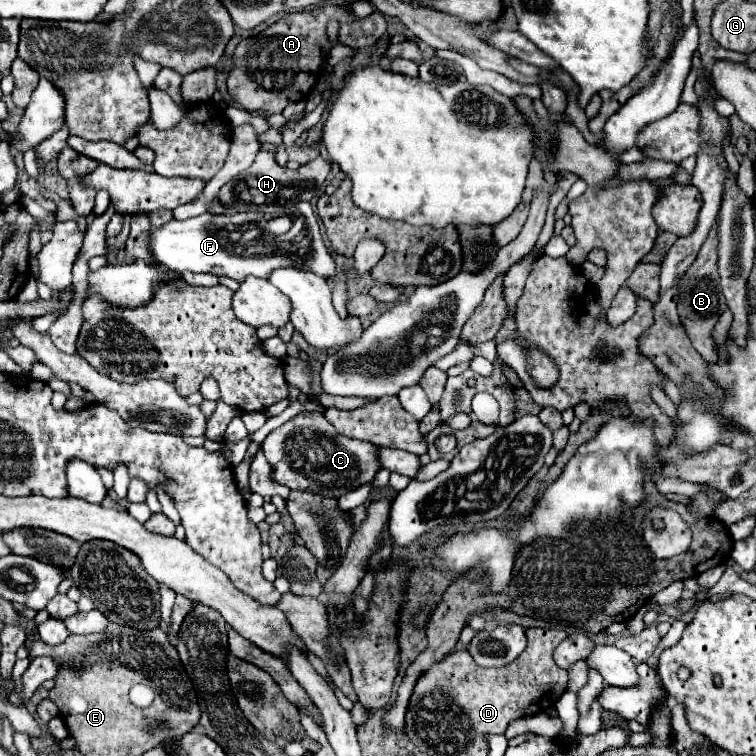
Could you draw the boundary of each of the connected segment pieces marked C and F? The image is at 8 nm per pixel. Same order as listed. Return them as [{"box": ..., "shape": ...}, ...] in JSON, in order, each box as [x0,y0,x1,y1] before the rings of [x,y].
[{"box":[262,412,380,498],"shape":[[[302,412],[272,430],[262,444],[262,450],[272,466],[274,482],[284,484],[290,490],[312,490],[314,494],[332,494],[334,498],[340,498],[362,484],[372,484],[380,470],[374,444],[344,438],[326,416],[318,412]]]},{"box":[152,202,336,282],"shape":[[[296,202],[288,214],[294,214],[294,226],[282,236],[262,232],[260,222],[272,220],[276,216],[266,212],[238,212],[234,216],[206,212],[198,218],[170,220],[162,228],[152,228],[152,256],[160,266],[166,266],[174,272],[208,272],[214,276],[228,276],[236,282],[242,282],[246,276],[268,280],[272,270],[284,266],[312,270],[326,280],[334,278],[336,264],[330,250],[324,246],[312,204]]]}]

